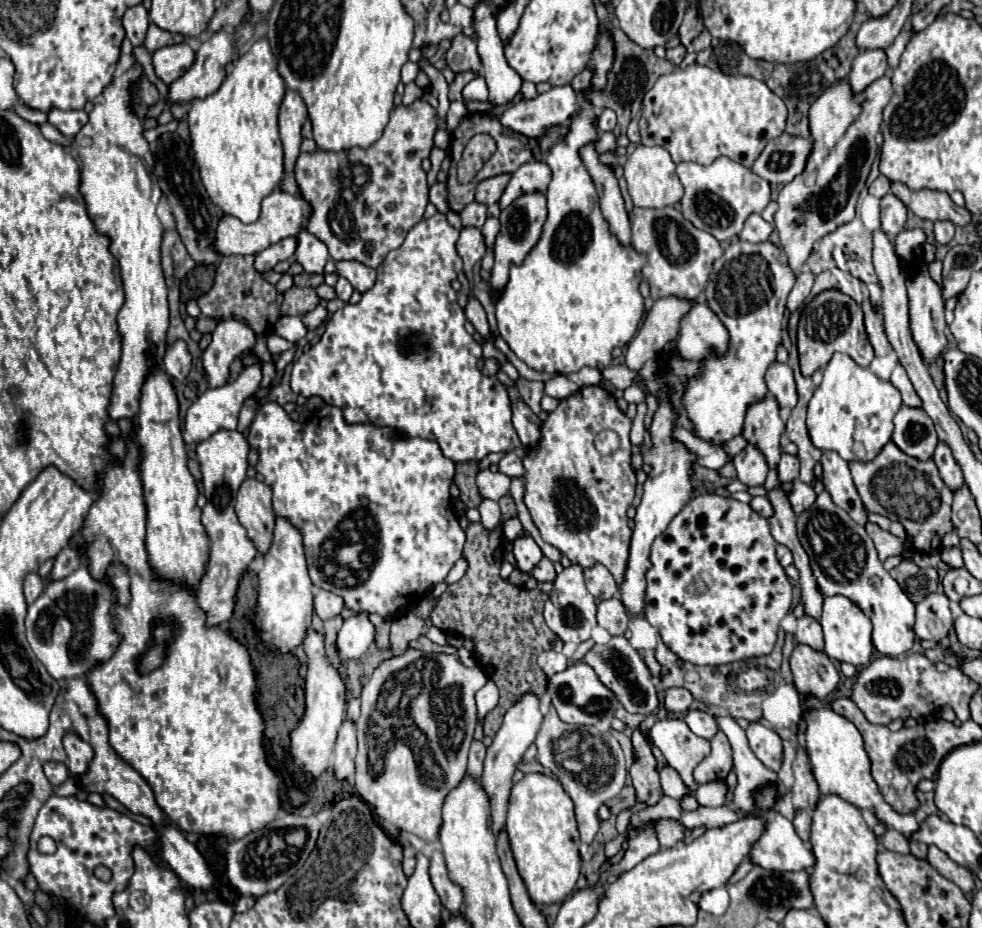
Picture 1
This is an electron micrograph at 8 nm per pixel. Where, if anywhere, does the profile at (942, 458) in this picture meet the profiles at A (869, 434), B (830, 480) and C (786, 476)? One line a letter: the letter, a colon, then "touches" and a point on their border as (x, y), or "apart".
A: apart
B: apart
C: apart

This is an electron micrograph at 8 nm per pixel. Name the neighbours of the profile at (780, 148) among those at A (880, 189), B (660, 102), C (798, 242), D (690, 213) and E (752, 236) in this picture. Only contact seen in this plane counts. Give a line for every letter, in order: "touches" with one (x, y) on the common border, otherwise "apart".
A: apart
B: touches (765, 146)
C: touches (805, 164)
D: touches (759, 176)
E: apart

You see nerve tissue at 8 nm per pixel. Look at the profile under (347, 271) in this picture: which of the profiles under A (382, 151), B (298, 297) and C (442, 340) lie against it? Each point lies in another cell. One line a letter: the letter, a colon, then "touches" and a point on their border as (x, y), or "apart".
A: touches (357, 261)
B: apart
C: touches (373, 282)

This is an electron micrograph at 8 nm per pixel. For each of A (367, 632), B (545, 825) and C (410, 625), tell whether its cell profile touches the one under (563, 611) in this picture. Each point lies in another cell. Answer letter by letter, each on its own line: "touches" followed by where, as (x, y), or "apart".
A: apart
B: apart
C: apart

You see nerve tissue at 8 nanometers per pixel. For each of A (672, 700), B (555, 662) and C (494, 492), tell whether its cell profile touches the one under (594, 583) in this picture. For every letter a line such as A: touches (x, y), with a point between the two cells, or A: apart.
A: apart
B: apart
C: apart

